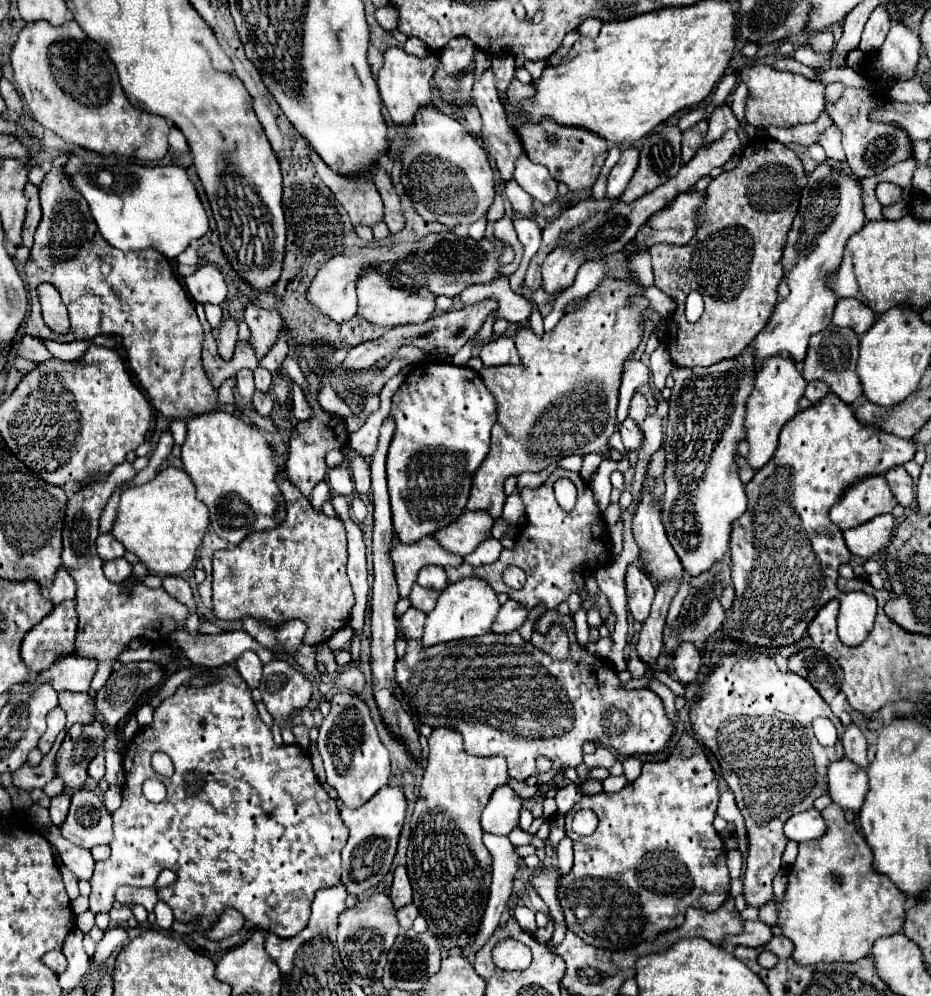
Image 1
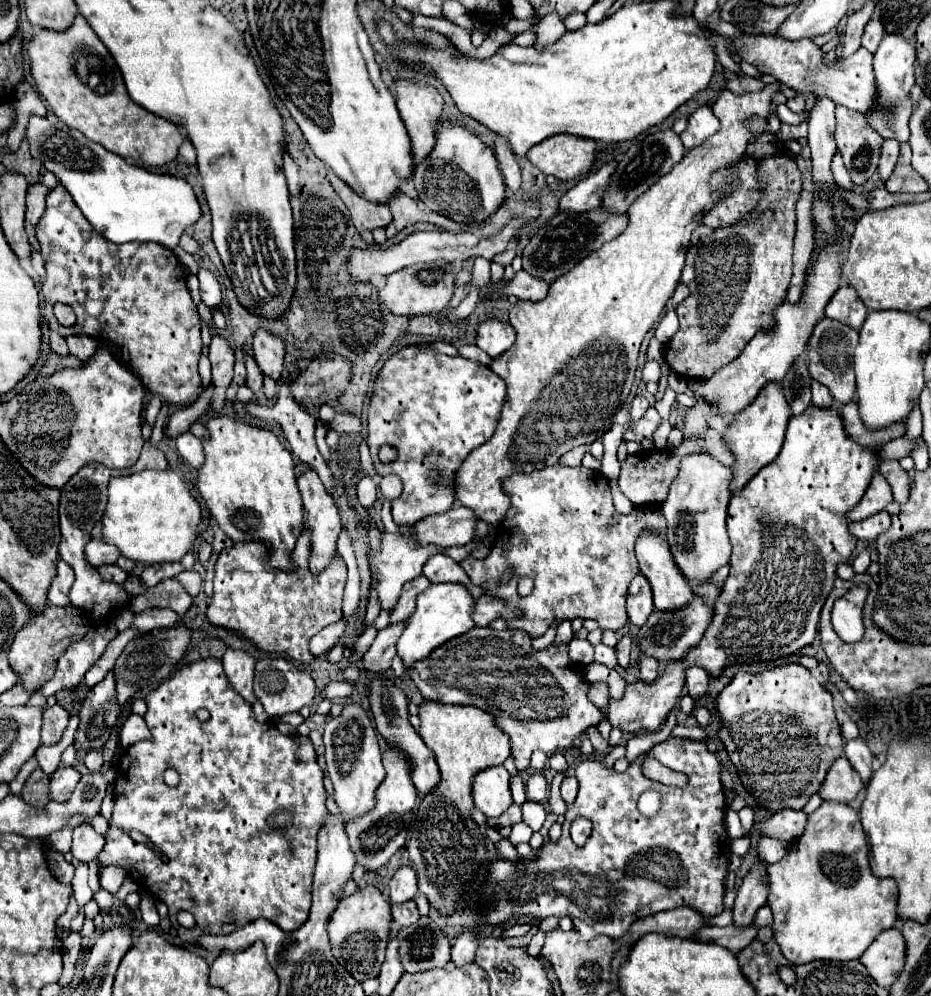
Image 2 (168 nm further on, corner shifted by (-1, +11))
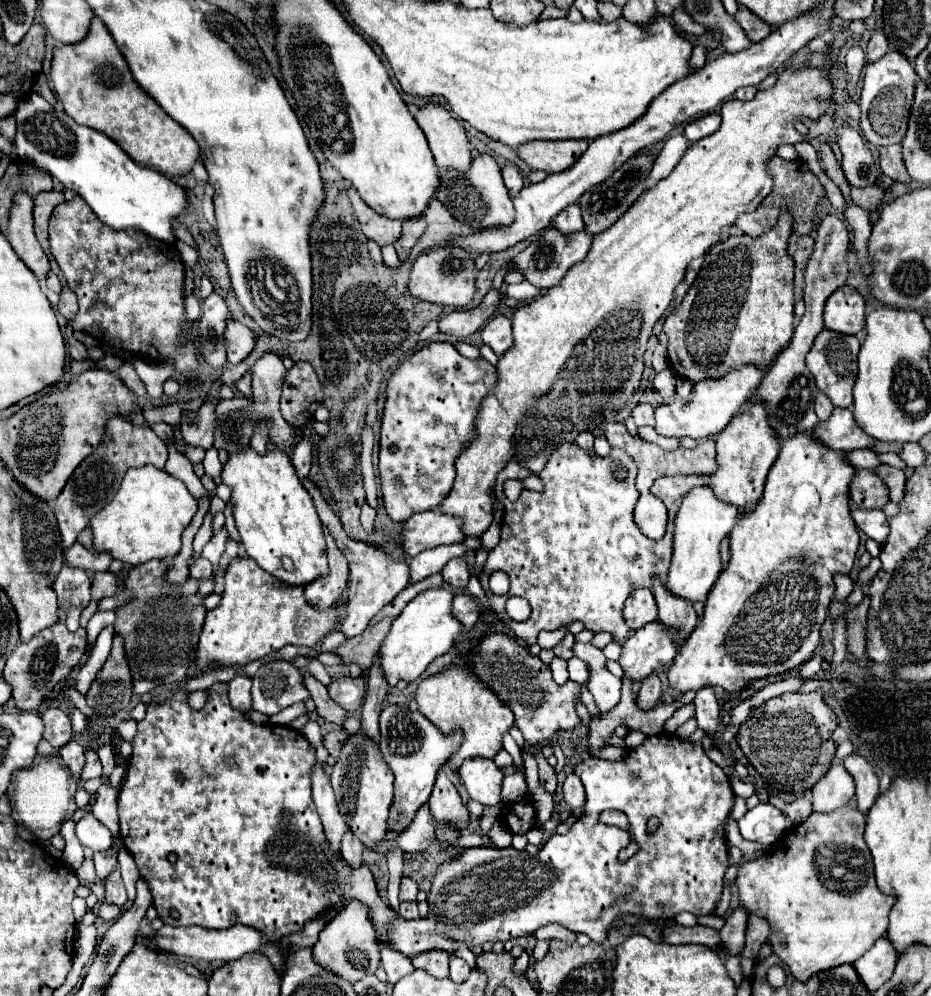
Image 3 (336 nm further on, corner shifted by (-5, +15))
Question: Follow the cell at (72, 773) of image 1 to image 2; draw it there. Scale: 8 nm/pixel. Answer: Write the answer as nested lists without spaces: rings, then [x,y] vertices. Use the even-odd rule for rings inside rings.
[[[109,672],[99,684],[95,684],[79,710],[79,728],[75,734],[75,748],[77,750],[99,750],[115,726],[119,716],[117,708],[117,692],[115,692],[115,678]]]

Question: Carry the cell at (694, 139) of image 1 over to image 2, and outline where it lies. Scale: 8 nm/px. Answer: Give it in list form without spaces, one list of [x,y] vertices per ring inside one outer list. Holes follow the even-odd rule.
[[[701,106],[691,114],[687,128],[681,134],[681,142],[687,150],[691,150],[691,148],[703,144],[717,130],[719,130],[719,120],[715,118],[715,114],[711,112],[709,106]]]

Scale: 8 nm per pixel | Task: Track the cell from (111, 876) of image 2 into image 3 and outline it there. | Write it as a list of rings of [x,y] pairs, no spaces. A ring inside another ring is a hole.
[[[109,848],[103,852],[95,852],[93,860],[95,860],[95,870],[97,870],[97,878],[105,880],[115,868],[117,868],[117,848]]]

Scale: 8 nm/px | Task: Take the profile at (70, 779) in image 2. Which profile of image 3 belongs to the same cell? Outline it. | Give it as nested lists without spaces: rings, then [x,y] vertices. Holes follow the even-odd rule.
[[[71,740],[63,748],[59,748],[59,754],[67,764],[67,768],[71,770],[71,774],[75,776],[75,780],[81,780],[81,770],[85,764],[85,748],[77,740]]]

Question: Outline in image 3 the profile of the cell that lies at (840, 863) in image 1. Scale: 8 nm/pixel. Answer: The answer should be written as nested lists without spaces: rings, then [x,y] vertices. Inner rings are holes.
[[[839,808],[835,812],[813,812],[805,822],[793,826],[791,832],[787,832],[787,836],[783,836],[773,848],[771,848],[771,856],[769,858],[759,858],[753,862],[747,862],[741,866],[739,874],[737,874],[737,888],[739,888],[739,902],[747,908],[749,914],[757,914],[769,920],[771,926],[771,934],[769,934],[769,942],[773,944],[773,952],[789,966],[791,974],[797,980],[807,980],[809,976],[827,970],[827,968],[835,968],[841,964],[853,964],[859,956],[863,956],[879,938],[883,938],[887,934],[887,924],[889,924],[889,910],[893,908],[895,896],[887,896],[883,892],[879,892],[877,884],[875,884],[875,874],[873,874],[873,858],[871,852],[863,840],[863,830],[865,830],[865,814],[859,812],[857,808]]]

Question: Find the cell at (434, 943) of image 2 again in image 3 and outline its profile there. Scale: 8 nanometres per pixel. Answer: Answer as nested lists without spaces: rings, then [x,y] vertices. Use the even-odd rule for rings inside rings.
[[[421,952],[419,956],[413,958],[413,966],[427,970],[435,978],[445,978],[449,976],[449,954],[447,952]]]

